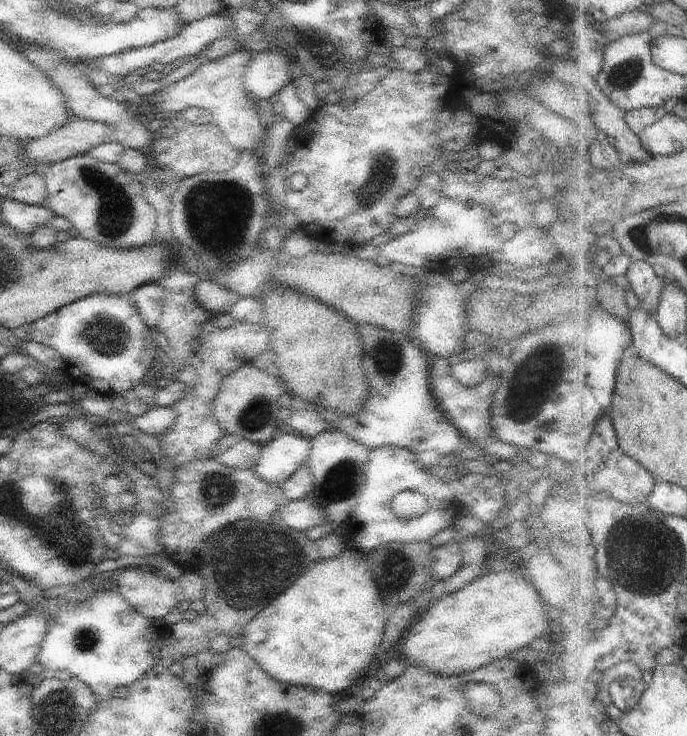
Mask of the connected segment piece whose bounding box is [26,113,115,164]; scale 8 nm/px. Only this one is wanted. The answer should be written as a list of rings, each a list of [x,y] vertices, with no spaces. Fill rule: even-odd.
[[[68,114],[66,124],[58,130],[31,140],[26,146],[26,157],[36,162],[52,162],[69,159],[90,152],[102,143],[115,140],[114,128],[106,122],[96,122]]]

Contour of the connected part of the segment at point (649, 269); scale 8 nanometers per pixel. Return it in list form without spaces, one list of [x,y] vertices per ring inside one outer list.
[[[633,260],[625,277],[640,299],[640,308],[656,316],[662,302],[662,294],[666,292],[666,286],[670,282],[668,277],[658,276],[652,265],[650,262]]]

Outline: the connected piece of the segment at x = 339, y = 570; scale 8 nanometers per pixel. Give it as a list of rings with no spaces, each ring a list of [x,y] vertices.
[[[349,545],[346,546],[342,554],[338,554],[336,558],[320,559],[314,562],[312,566],[308,566],[298,579],[295,579],[286,590],[282,591],[270,604],[267,604],[258,614],[256,618],[244,629],[243,648],[246,652],[264,669],[274,680],[286,682],[286,684],[294,684],[294,686],[306,686],[315,689],[324,690],[332,695],[342,694],[348,688],[351,688],[356,682],[360,682],[365,670],[369,668],[370,663],[374,660],[376,649],[382,644],[384,638],[385,626],[388,624],[389,611],[386,610],[382,596],[378,592],[377,583],[374,580],[372,570],[370,570],[367,554],[358,550],[358,548]]]

